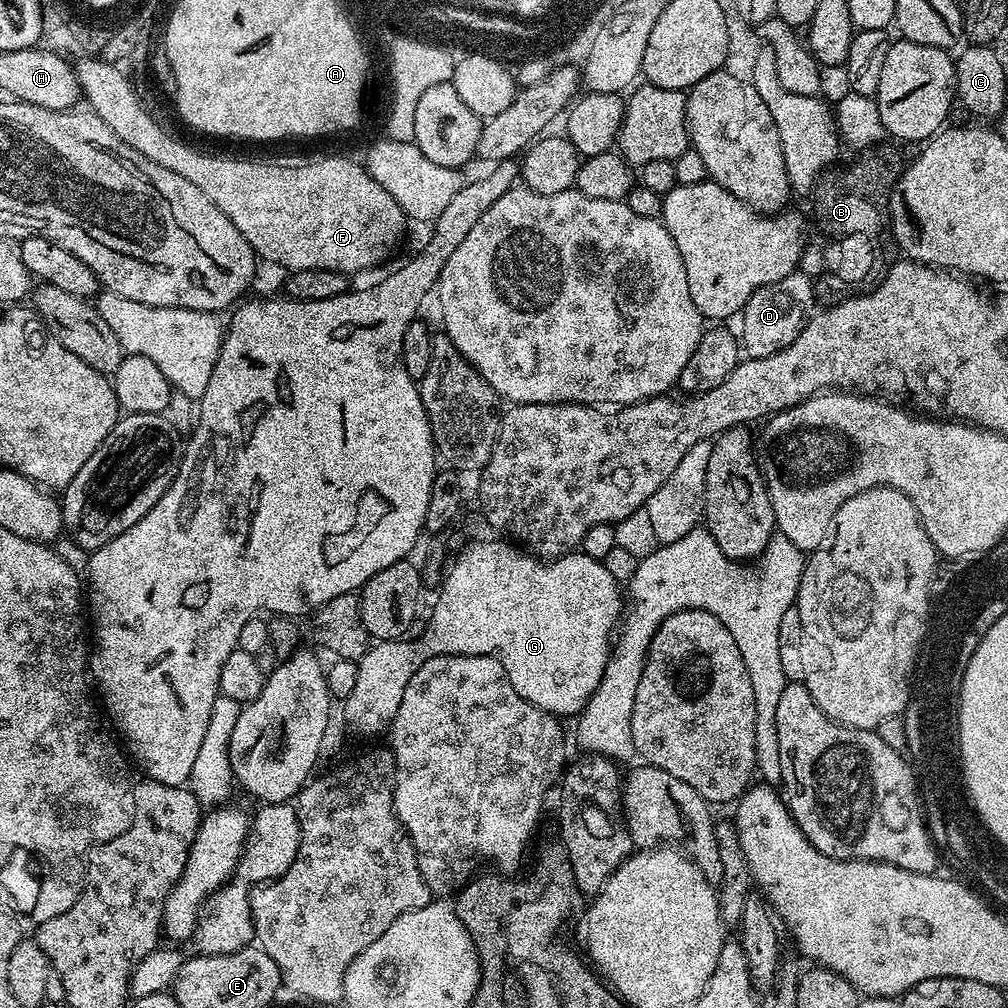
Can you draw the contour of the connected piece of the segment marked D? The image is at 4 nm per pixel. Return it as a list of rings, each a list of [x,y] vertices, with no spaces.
[[[797,270],[778,282],[762,286],[744,303],[742,348],[751,359],[766,358],[778,354],[778,350],[789,348],[808,325],[808,317],[814,312],[814,284],[802,273]]]

